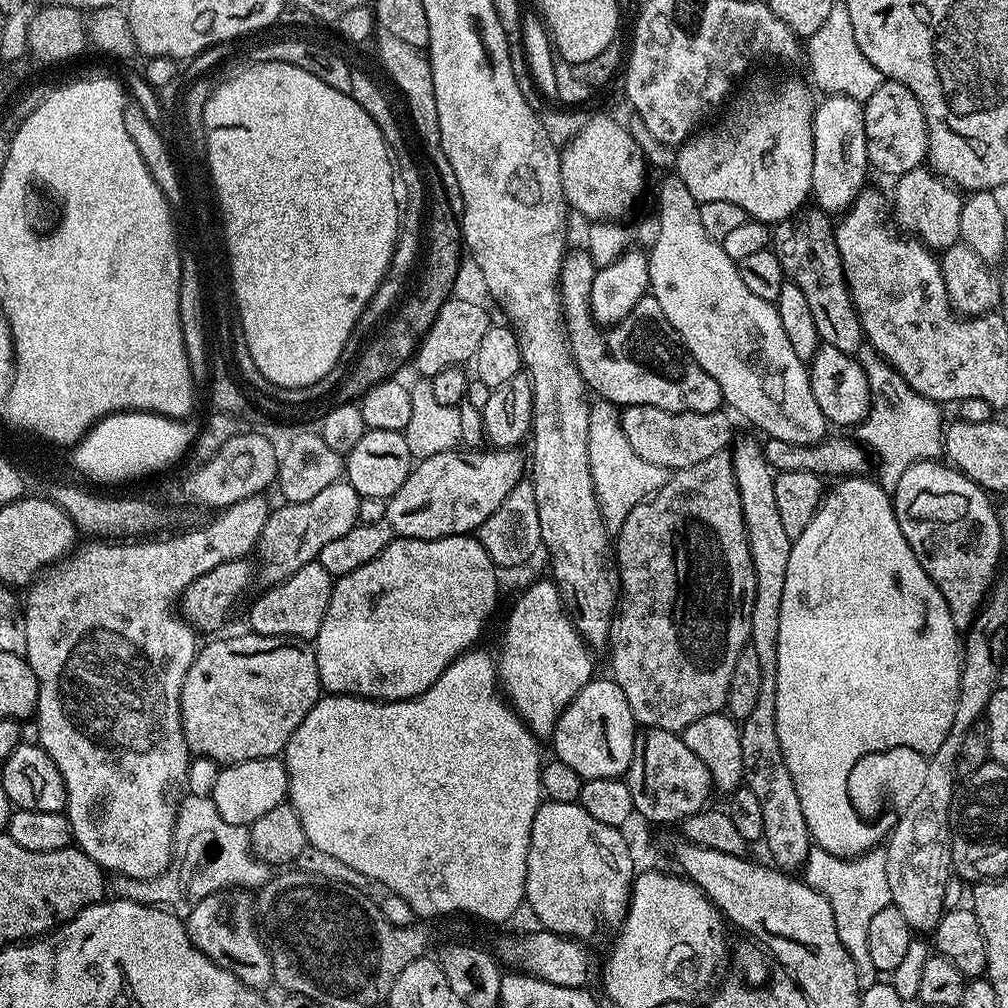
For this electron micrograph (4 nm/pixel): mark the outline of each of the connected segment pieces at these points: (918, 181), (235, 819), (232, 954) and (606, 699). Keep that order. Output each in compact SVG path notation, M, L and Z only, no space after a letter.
M921 166L895 177L896 189L890 192L890 212L894 224L907 234L933 250L943 250L961 243L962 206L965 197L961 189L953 186L943 176L937 176L931 167Z
M271 756L230 764L219 769L216 781L212 784L210 795L218 814L230 822L230 826L248 828L262 814L274 810L274 806L285 803L288 795L288 774L284 771L283 759Z
M226 888L191 905L186 923L190 942L210 962L230 970L238 982L250 986L255 992L263 993L264 988L272 988L272 955L257 928L256 906L251 891L242 888Z
M593 678L586 686L582 686L580 693L570 702L570 706L566 706L566 710L558 718L550 743L556 751L553 752L555 759L566 762L566 766L572 767L573 770L578 770L578 774L585 780L623 777L634 758L634 738L637 731L638 725L630 710L630 702L626 702L626 694L622 694L622 686L618 686L611 678L605 680Z

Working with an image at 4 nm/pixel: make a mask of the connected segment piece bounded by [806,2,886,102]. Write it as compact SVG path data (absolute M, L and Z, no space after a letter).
M842 2L830 10L826 22L818 26L813 36L806 40L806 60L808 56L808 68L812 71L811 83L821 88L821 93L830 96L845 96L861 102L868 100L878 86L882 86L886 77L862 54L858 46L858 38L854 38L854 22L850 22L850 10Z

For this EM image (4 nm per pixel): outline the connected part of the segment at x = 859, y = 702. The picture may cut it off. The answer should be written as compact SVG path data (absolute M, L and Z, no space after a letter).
M849 476L836 482L840 484L830 488L820 501L820 509L814 514L810 526L806 526L806 530L802 530L802 534L793 539L782 593L777 646L776 721L782 758L786 758L786 770L790 770L790 778L794 778L798 802L802 802L802 814L806 814L808 834L815 847L835 856L849 858L871 852L891 833L897 822L880 820L876 828L864 828L864 824L856 824L856 816L852 816L852 808L848 808L848 796L844 796L844 776L848 776L848 764L852 764L852 756L870 754L880 748L880 744L911 746L922 754L938 750L938 746L946 742L946 734L950 734L950 726L954 722L962 663L962 636L950 614L950 606L946 606L946 598L942 598L938 586L930 578L930 574L922 570L914 550L910 550L910 542L906 542L906 534L902 534L902 526L898 526L891 495L875 479L868 479L864 476Z

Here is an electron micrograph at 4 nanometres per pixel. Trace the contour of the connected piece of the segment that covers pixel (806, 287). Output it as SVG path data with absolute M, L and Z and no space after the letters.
M805 206L771 229L770 247L775 252L778 262L782 262L785 277L791 283L796 284L798 290L802 290L802 295L806 297L814 318L814 326L818 326L821 341L849 354L859 353L860 345L864 340L864 330L860 327L860 316L852 304L852 291L848 288L844 277L842 258L838 254L836 245L833 217L829 213L821 212L815 206Z

